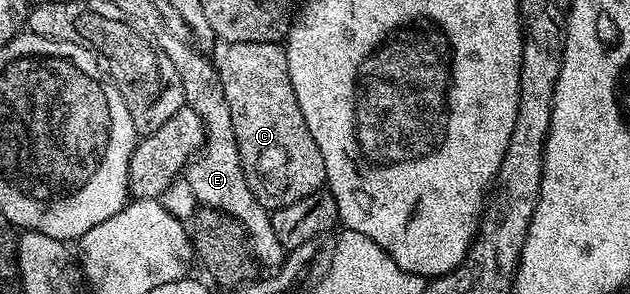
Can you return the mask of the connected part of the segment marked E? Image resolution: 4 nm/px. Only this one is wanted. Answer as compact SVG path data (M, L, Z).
M167 37L164 42L164 49L168 57L178 66L180 80L184 84L186 93L186 106L198 113L204 123L204 141L200 153L191 161L184 171L184 182L192 188L192 196L196 196L199 207L210 206L213 210L219 210L237 218L243 228L246 229L246 236L250 243L250 253L254 255L255 263L266 266L281 267L284 261L284 248L280 240L276 240L276 232L272 229L271 211L256 200L252 188L248 188L248 180L244 176L244 168L240 164L240 152L236 144L236 136L232 128L232 112L228 112L228 104L224 100L224 88L222 87L222 75L210 64L209 60L200 54L193 54L186 47L187 43L181 38Z

